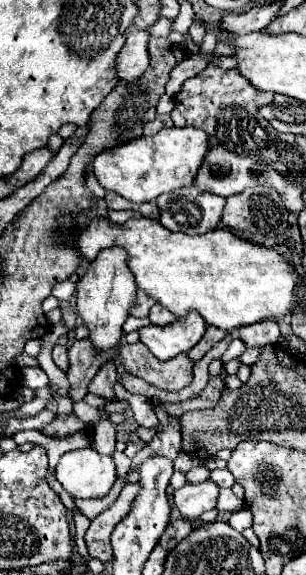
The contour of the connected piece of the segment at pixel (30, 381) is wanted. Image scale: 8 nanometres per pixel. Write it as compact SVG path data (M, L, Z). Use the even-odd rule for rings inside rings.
M25 367L25 369L21 369L21 381L29 389L39 389L39 387L45 387L49 383L49 379L47 379L47 375L45 375L45 371L41 367Z

